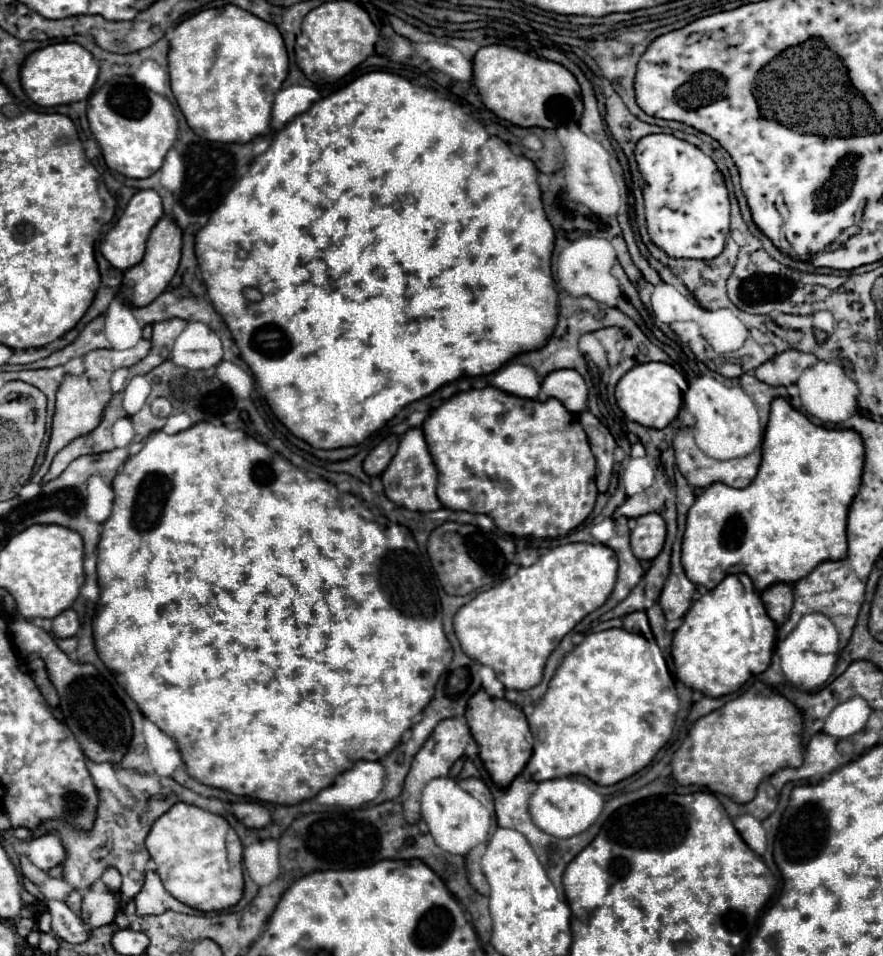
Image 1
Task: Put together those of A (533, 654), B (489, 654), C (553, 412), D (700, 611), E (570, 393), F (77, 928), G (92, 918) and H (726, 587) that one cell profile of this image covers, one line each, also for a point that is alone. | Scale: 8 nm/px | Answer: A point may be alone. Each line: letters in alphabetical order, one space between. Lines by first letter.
A B
C
D H
E
F
G

